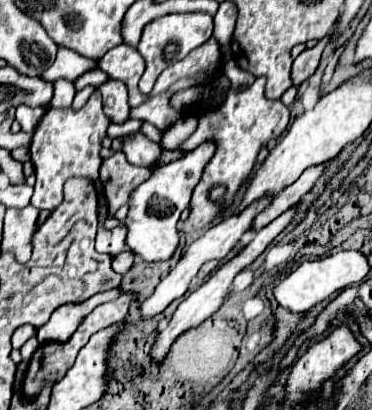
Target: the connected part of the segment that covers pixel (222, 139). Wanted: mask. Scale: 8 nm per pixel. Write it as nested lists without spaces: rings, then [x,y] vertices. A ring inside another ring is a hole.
[[[258,77],[250,89],[238,91],[238,93],[228,91],[224,101],[218,107],[214,107],[214,109],[200,107],[198,109],[202,115],[198,129],[192,133],[192,137],[180,149],[192,151],[194,147],[198,147],[200,143],[204,143],[208,139],[216,141],[218,149],[216,149],[212,161],[206,165],[204,175],[194,189],[194,195],[190,201],[192,213],[190,213],[188,225],[184,227],[186,233],[204,231],[206,227],[210,227],[212,223],[222,219],[226,209],[230,209],[234,205],[234,199],[236,199],[238,191],[242,189],[242,185],[250,179],[260,149],[266,147],[270,141],[278,139],[278,135],[286,129],[288,119],[290,119],[290,109],[280,99],[278,101],[266,99],[264,85],[266,85],[266,79]],[[218,189],[224,189],[224,193],[216,195]]]

